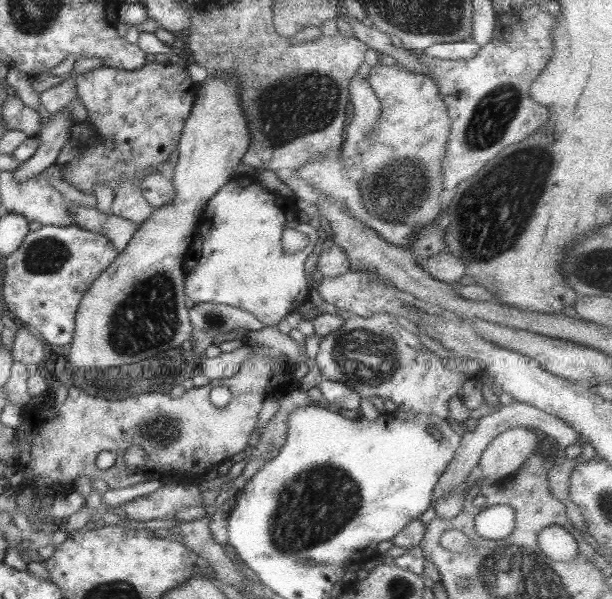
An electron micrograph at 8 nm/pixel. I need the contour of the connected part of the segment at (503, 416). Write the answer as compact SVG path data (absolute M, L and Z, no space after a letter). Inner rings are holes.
M511 400L510 403L502 405L497 410L490 409L488 413L480 416L476 421L476 426L472 432L466 432L461 436L459 441L459 446L457 450L454 451L454 456L450 459L450 462L446 465L446 468L439 475L431 494L431 504L438 502L442 496L446 496L450 490L454 490L458 484L462 484L466 480L471 480L474 474L478 458L482 451L487 448L487 445L501 434L503 430L512 427L522 427L525 429L533 429L534 431L540 432L542 436L547 436L552 438L556 442L556 448L562 452L567 446L577 444L580 442L580 437L568 424L564 424L562 420L558 420L556 416L550 416L546 412L542 412L537 408L528 406L528 404L522 404L521 402L516 402Z

